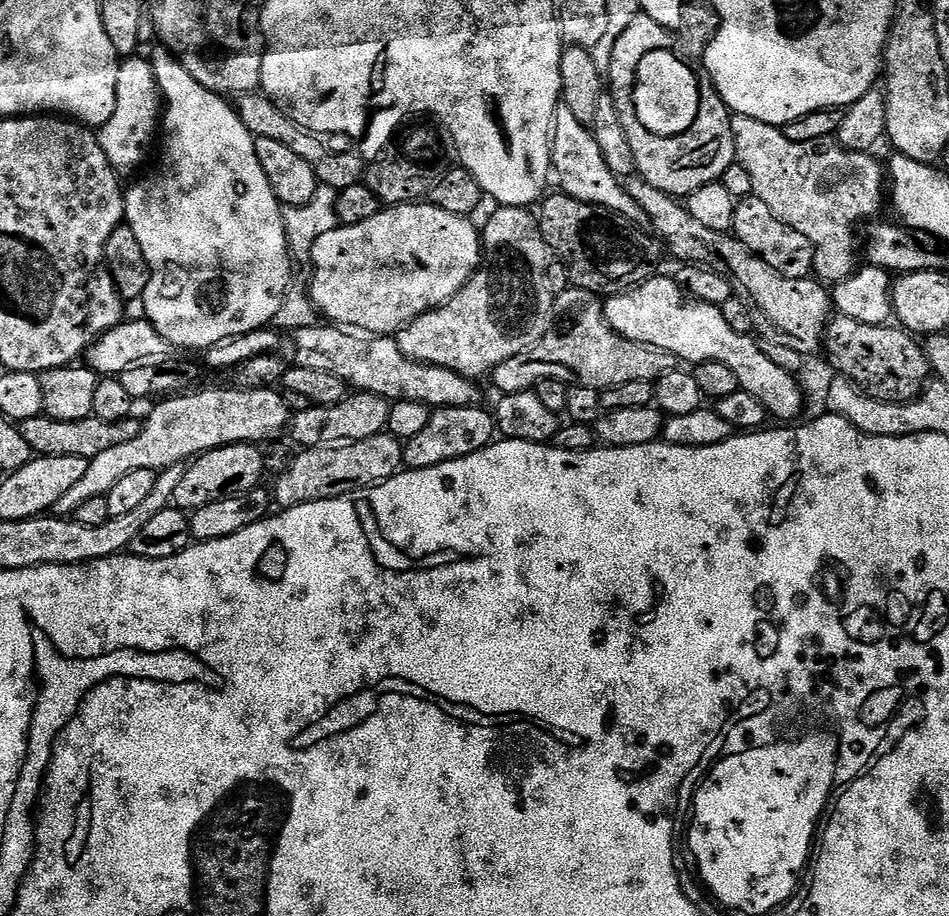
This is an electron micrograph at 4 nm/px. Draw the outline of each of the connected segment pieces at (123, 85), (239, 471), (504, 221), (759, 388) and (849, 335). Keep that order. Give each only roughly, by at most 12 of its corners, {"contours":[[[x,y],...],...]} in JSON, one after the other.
{"contours":[[[147,59],[120,64],[116,105],[98,130],[118,174],[144,164],[162,128]],[[255,444],[203,452],[185,467],[172,504],[201,508],[265,479]],[[528,208],[482,224],[473,278],[395,333],[419,364],[487,377],[552,331],[554,253]],[[671,275],[607,297],[627,340],[677,361],[722,362],[771,417],[795,421],[804,392],[717,305]],[[837,315],[826,328],[839,375],[891,404],[930,380],[923,343],[899,326]]]}

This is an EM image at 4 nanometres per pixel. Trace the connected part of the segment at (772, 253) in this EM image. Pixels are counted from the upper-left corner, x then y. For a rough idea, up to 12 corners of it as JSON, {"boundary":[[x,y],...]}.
{"boundary":[[755,194],[731,235],[786,278],[813,275],[816,248]]}

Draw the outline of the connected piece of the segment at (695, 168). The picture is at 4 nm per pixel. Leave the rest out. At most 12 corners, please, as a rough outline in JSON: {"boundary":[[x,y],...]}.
{"boundary":[[716,88],[696,126],[650,138],[622,120],[639,179],[677,198],[736,158]]}

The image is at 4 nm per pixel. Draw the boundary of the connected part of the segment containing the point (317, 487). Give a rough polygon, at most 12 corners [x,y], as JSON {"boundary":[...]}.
{"boundary":[[387,430],[293,455],[281,509],[381,484],[404,467]]}

